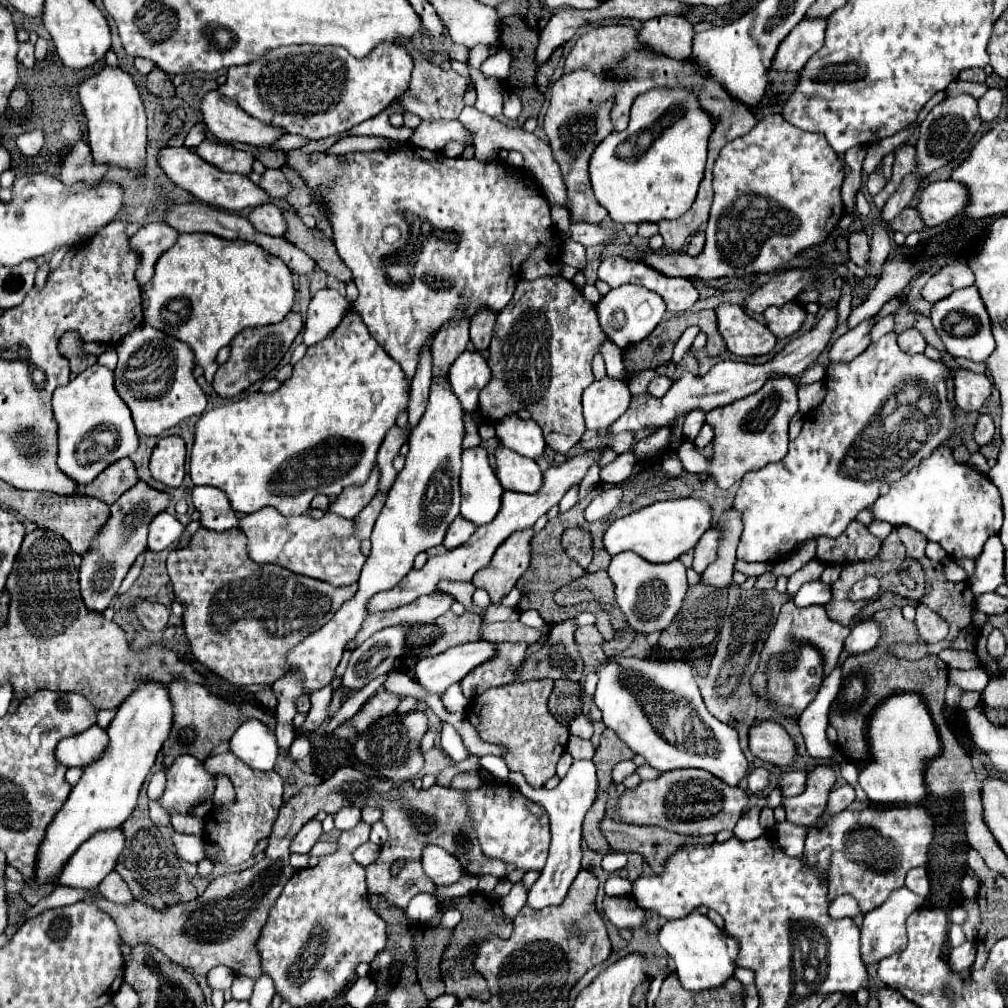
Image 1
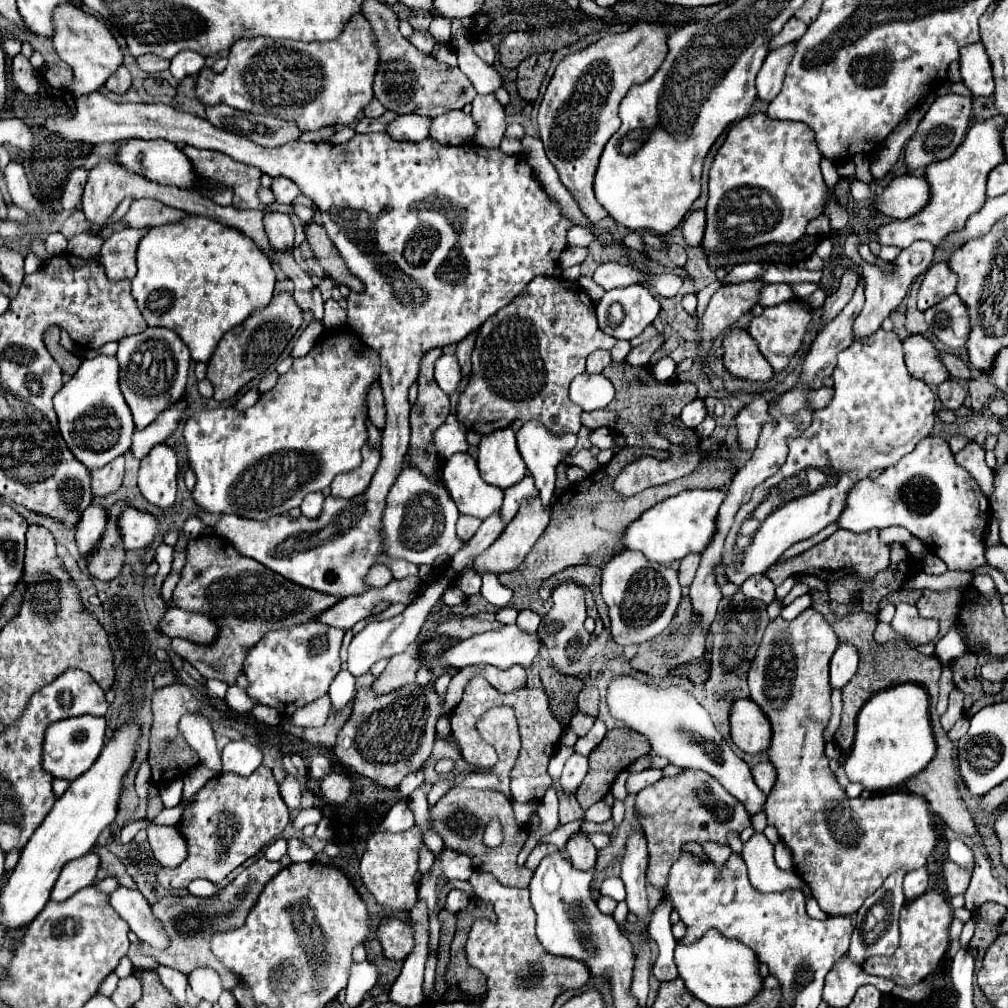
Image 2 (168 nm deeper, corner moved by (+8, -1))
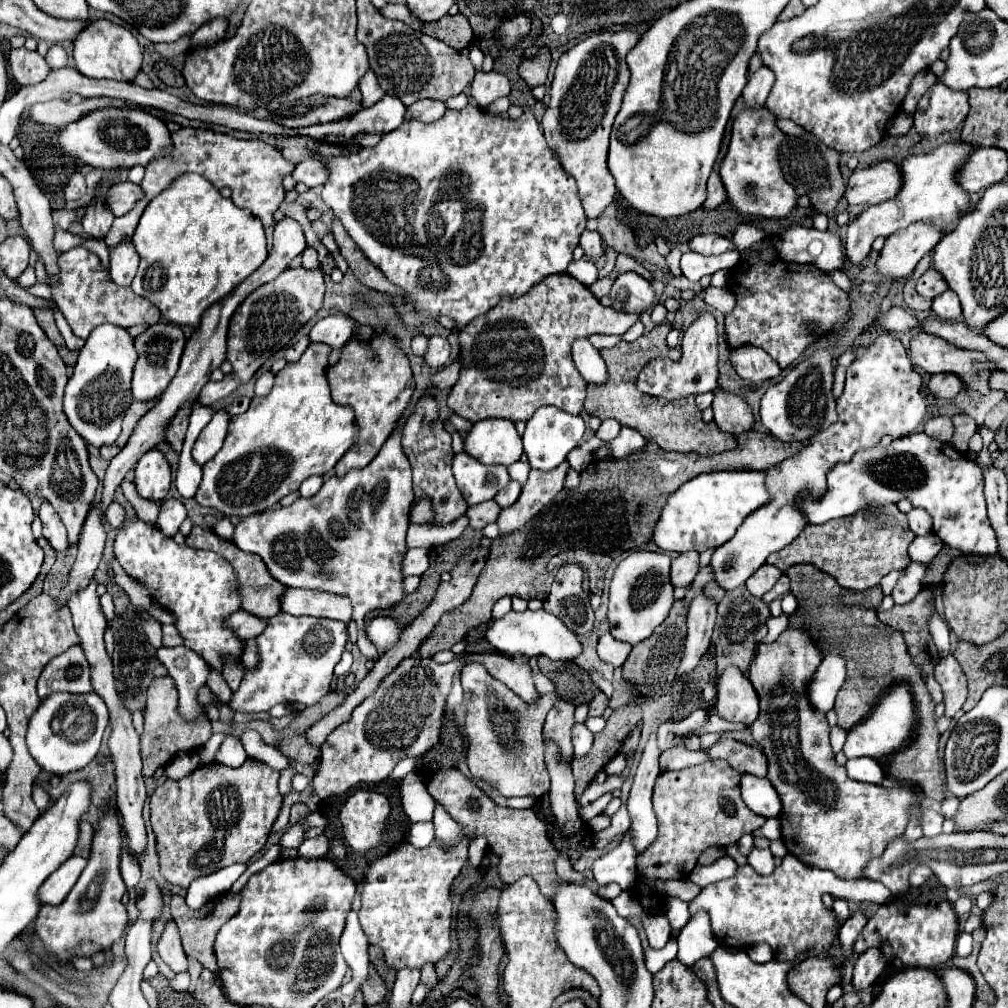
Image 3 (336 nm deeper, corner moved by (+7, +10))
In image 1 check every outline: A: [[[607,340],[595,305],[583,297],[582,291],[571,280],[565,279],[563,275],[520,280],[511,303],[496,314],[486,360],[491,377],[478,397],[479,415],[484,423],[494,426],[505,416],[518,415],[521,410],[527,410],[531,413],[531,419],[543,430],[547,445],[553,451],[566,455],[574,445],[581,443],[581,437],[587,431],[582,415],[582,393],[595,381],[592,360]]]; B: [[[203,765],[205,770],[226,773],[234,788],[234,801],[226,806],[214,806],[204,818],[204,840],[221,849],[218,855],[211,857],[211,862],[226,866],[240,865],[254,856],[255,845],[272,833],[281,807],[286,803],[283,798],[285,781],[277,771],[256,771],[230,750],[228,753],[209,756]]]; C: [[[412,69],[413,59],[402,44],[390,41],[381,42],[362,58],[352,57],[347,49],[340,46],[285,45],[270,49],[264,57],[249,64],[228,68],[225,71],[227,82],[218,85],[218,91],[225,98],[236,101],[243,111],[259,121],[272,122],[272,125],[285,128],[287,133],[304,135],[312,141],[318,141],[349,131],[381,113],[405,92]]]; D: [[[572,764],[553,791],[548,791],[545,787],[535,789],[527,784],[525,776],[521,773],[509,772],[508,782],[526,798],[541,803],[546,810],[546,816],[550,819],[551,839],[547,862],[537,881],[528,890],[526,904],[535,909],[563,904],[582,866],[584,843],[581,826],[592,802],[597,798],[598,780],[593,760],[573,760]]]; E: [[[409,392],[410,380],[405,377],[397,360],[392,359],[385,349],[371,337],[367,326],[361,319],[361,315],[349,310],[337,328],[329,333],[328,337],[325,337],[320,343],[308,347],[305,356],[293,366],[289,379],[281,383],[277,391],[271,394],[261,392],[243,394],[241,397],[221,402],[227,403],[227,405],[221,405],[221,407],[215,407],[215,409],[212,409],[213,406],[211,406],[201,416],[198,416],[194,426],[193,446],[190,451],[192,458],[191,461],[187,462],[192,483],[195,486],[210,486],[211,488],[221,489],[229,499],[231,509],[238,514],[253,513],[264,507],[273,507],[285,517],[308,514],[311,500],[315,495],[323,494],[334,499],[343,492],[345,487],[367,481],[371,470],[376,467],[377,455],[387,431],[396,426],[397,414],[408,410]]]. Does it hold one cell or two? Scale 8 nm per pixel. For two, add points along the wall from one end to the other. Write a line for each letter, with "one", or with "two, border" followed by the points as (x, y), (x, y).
A: one
B: one
C: one
D: one
E: one

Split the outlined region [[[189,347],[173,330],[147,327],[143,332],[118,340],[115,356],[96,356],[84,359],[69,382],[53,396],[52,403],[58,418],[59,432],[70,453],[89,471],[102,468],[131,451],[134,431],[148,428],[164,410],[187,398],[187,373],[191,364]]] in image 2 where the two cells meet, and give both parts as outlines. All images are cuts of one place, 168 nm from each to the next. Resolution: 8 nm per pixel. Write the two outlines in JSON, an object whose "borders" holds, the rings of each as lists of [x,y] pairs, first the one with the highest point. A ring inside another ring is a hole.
{"borders":[[[[147,327],[143,332],[118,340],[119,386],[131,410],[137,430],[148,428],[164,410],[187,398],[187,373],[191,364],[189,347],[173,330]]],[[[115,356],[84,359],[69,382],[53,396],[59,432],[70,453],[89,471],[102,468],[131,451],[134,420],[119,386],[119,364]]]]}

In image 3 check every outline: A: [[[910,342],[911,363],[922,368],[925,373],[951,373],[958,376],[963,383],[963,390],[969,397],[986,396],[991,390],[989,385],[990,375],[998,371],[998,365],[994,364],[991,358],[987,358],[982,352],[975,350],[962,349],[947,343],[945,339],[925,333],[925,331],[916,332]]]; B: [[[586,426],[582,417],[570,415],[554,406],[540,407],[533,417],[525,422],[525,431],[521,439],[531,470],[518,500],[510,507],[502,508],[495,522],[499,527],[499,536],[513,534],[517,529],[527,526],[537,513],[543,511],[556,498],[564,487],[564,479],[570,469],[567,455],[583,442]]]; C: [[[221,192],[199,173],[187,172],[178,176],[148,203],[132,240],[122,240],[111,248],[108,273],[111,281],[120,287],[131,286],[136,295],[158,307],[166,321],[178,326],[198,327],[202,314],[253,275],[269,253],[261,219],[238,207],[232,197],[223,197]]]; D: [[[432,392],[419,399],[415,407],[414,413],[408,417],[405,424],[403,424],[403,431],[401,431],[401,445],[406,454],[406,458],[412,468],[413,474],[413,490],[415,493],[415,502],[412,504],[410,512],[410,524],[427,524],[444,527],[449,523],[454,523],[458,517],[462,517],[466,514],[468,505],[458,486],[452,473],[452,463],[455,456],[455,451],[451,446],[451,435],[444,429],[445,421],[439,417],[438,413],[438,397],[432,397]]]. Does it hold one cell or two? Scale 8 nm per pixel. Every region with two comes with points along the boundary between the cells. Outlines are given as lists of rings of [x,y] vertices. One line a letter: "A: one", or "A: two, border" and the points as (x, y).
A: one
B: two, border (566, 460), (562, 460), (548, 470), (531, 468)
C: two, border (131, 240), (130, 242), (137, 252), (139, 259), (136, 272), (130, 283), (131, 285)
D: two, border (415, 502), (422, 497), (426, 497), (430, 501), (433, 513), (432, 522), (434, 524)

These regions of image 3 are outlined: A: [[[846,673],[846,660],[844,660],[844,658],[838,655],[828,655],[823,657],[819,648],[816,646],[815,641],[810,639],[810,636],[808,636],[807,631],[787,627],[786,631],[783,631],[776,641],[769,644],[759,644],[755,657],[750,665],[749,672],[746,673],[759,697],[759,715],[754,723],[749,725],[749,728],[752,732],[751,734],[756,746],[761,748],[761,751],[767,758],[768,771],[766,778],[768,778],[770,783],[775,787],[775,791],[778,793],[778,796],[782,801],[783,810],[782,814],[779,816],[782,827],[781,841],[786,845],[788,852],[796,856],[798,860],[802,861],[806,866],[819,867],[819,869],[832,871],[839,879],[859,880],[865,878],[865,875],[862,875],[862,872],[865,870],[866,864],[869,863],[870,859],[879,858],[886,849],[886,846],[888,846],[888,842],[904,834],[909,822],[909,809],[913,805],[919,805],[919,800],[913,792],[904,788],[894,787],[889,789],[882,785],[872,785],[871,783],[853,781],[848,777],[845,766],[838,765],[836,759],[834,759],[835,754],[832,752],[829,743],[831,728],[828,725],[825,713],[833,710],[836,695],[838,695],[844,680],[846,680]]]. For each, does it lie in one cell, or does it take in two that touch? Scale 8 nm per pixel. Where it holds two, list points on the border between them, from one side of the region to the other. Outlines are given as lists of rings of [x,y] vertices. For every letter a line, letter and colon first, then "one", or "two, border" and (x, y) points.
A: two, border (823, 657), (805, 681), (805, 694), (809, 704), (824, 714)

